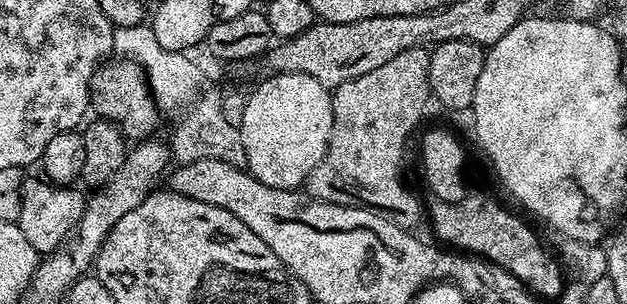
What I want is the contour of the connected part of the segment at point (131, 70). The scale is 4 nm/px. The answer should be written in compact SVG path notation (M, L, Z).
M111 59L95 70L91 80L91 104L100 118L104 121L112 121L117 128L123 131L128 142L138 143L146 141L151 133L159 125L161 110L155 104L155 96L147 82L142 67L135 61L126 59Z

